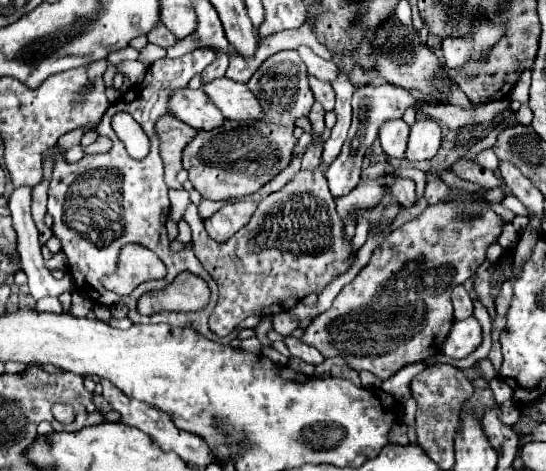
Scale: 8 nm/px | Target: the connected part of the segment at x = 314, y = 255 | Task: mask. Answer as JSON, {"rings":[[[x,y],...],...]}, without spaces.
{"rings":[[[321,167],[313,171],[299,171],[289,185],[265,197],[257,207],[255,215],[251,217],[251,221],[225,243],[217,243],[207,235],[197,205],[191,203],[183,219],[189,223],[193,231],[191,249],[195,257],[199,257],[203,267],[219,285],[219,299],[213,315],[209,317],[209,329],[219,337],[229,335],[249,315],[259,315],[259,317],[277,315],[283,311],[291,311],[303,297],[311,293],[319,295],[333,279],[347,273],[353,265],[353,259],[357,257],[357,253],[351,251],[351,241],[345,241],[341,233],[341,217],[337,217],[335,199],[329,193],[327,179]]]}

